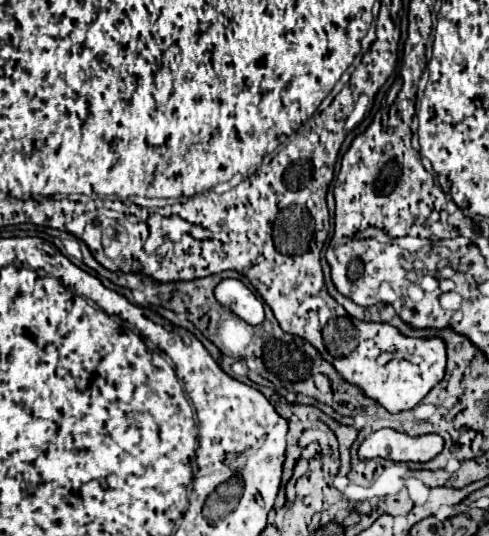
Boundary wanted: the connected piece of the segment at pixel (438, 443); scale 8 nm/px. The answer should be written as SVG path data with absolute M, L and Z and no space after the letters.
M382 428L382 430L376 430L374 434L370 434L358 448L358 458L360 460L370 460L370 458L386 458L386 460L392 460L392 462L428 462L432 458L436 458L444 448L444 440L438 436L438 434L424 434L424 436L418 436L418 438L412 438L408 434L402 434L402 432L396 432L396 430L390 430L390 428Z

